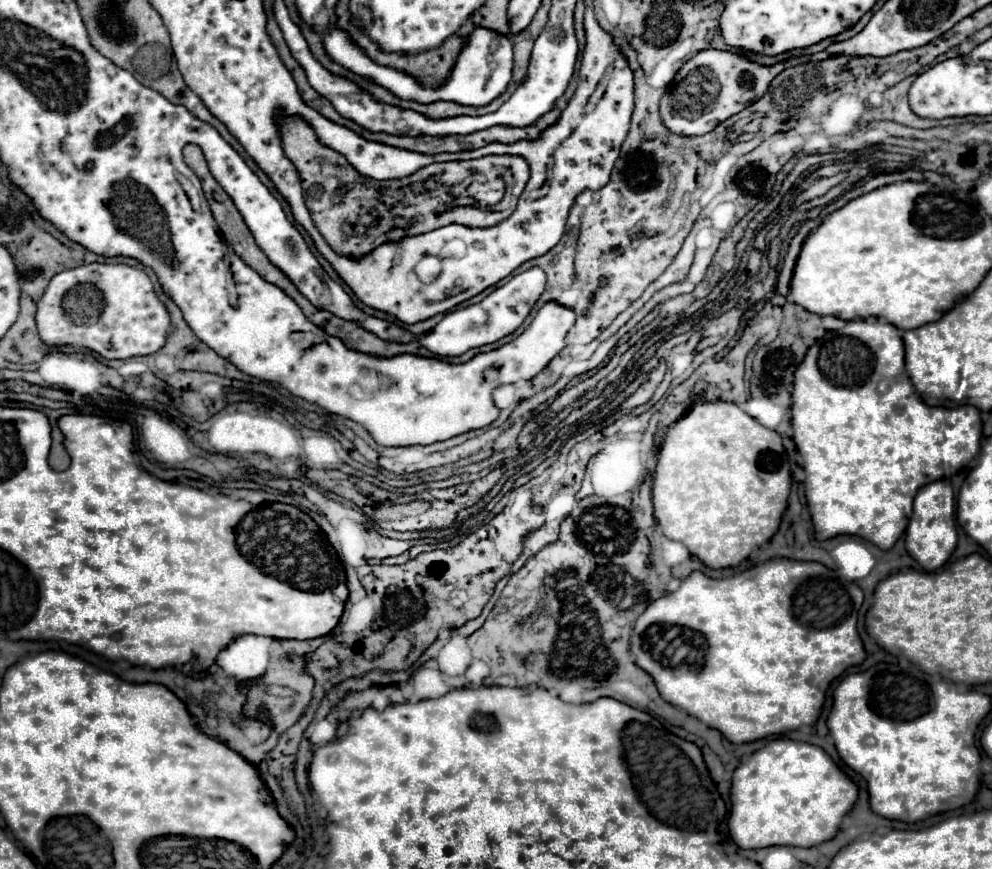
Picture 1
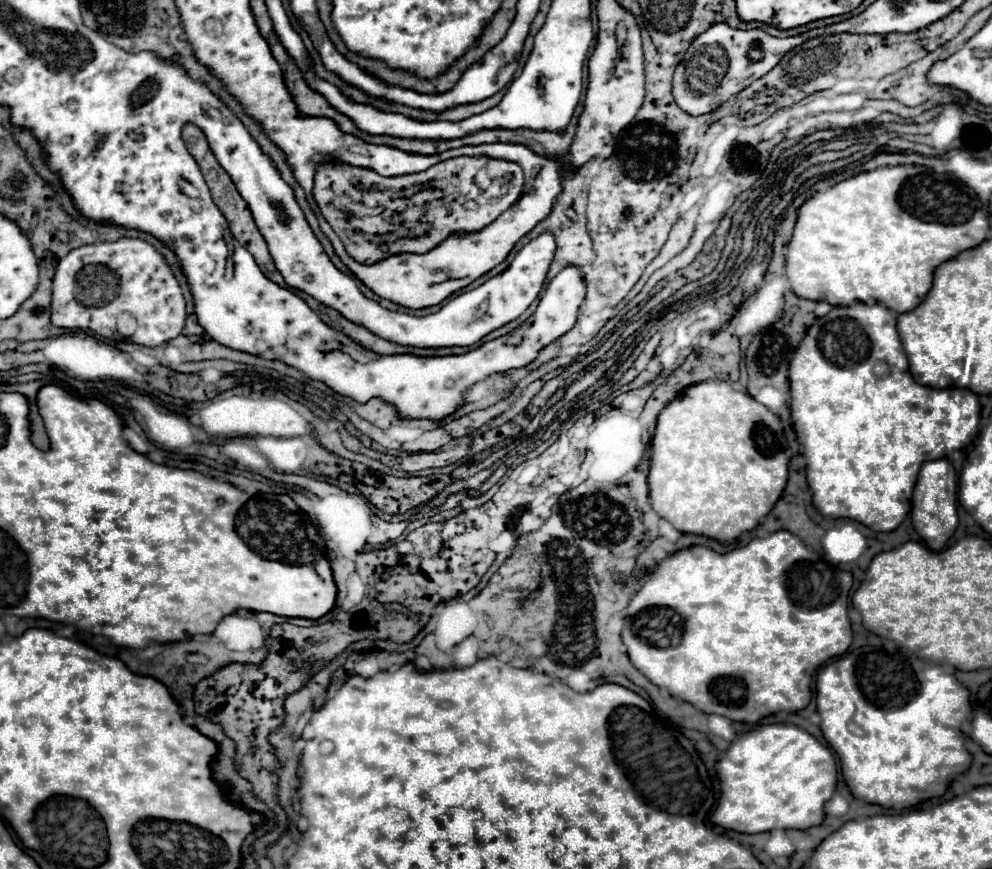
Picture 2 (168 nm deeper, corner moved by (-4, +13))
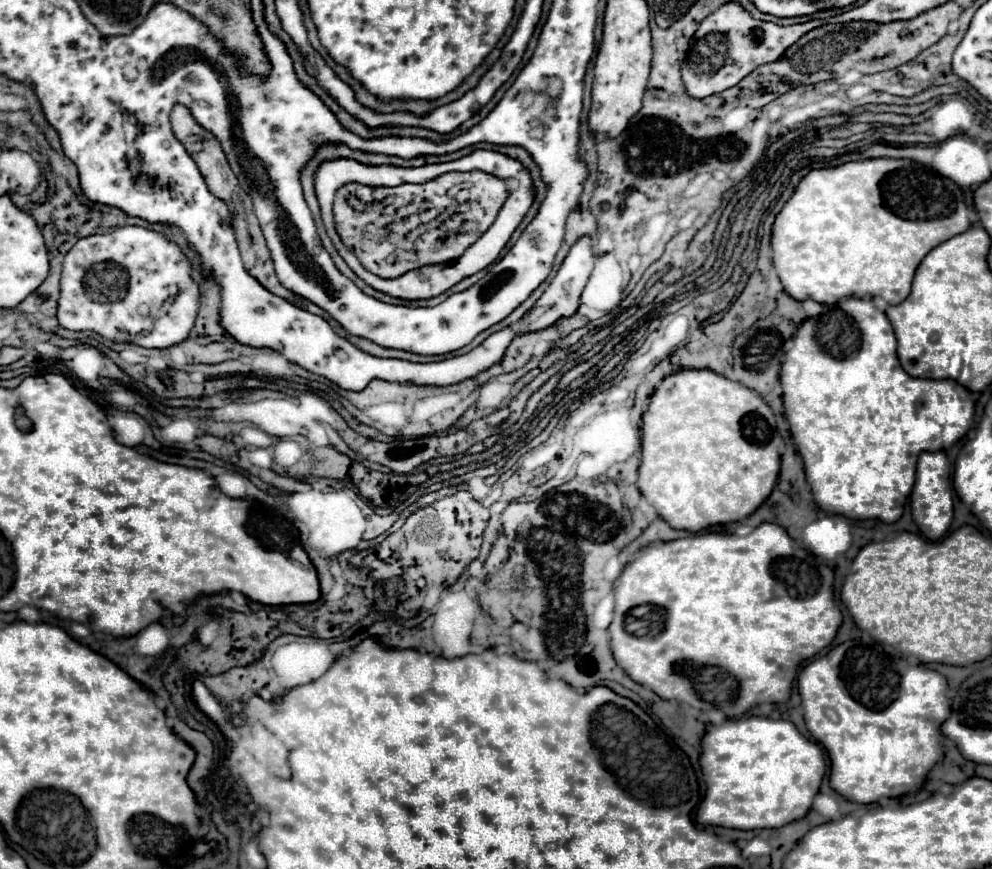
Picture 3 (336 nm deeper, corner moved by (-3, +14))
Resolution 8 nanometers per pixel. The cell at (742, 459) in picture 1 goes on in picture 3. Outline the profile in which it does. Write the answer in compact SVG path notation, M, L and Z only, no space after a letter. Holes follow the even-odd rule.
M679 370L679 372L673 372L661 380L661 384L655 388L655 392L649 398L647 412L643 414L643 432L641 432L643 458L641 458L641 466L639 466L641 480L637 480L637 488L647 498L647 502L657 510L657 514L673 528L699 532L707 526L737 522L737 520L751 516L771 494L771 490L777 482L777 476L779 476L779 444L781 444L781 436L775 426L775 416L773 416L769 404L759 394L755 394L751 388L747 388L739 382L727 380L725 376L721 376L713 370Z

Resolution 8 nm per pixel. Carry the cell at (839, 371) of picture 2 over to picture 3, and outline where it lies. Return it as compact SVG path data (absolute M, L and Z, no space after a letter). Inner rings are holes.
M847 298L841 300L833 306L827 306L823 314L807 318L799 330L795 332L795 338L791 338L785 346L785 362L781 364L781 386L783 386L783 406L785 406L785 416L791 424L793 440L797 444L799 454L803 456L805 464L805 474L807 482L813 490L815 502L825 510L833 514L841 514L847 518L855 520L869 520L869 518L879 518L883 522L895 522L903 514L903 506L907 496L911 494L913 482L915 482L915 462L921 452L937 452L937 450L947 450L951 448L959 438L967 434L971 428L971 418L973 418L973 400L969 396L969 390L961 386L955 380L927 380L927 378L911 378L901 366L897 358L897 342L895 334L891 328L891 322L887 320L885 312L877 310L871 300L861 300L861 298Z

